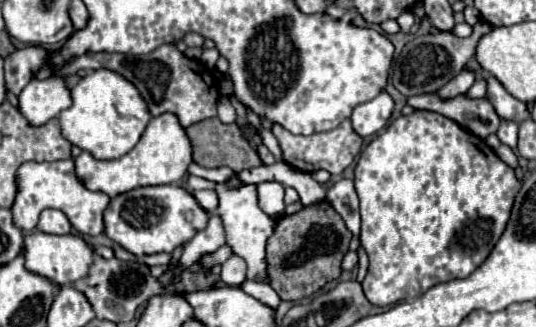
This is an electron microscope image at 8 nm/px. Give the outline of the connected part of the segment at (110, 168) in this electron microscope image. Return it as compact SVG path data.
M161 114L161 118L151 118L137 146L125 156L117 160L97 160L93 154L81 152L81 156L75 158L75 170L79 180L89 190L99 190L115 198L139 186L175 184L187 174L191 162L193 162L193 146L189 138L185 138L185 128L181 126L181 122L177 122L177 118L173 118L173 114Z

